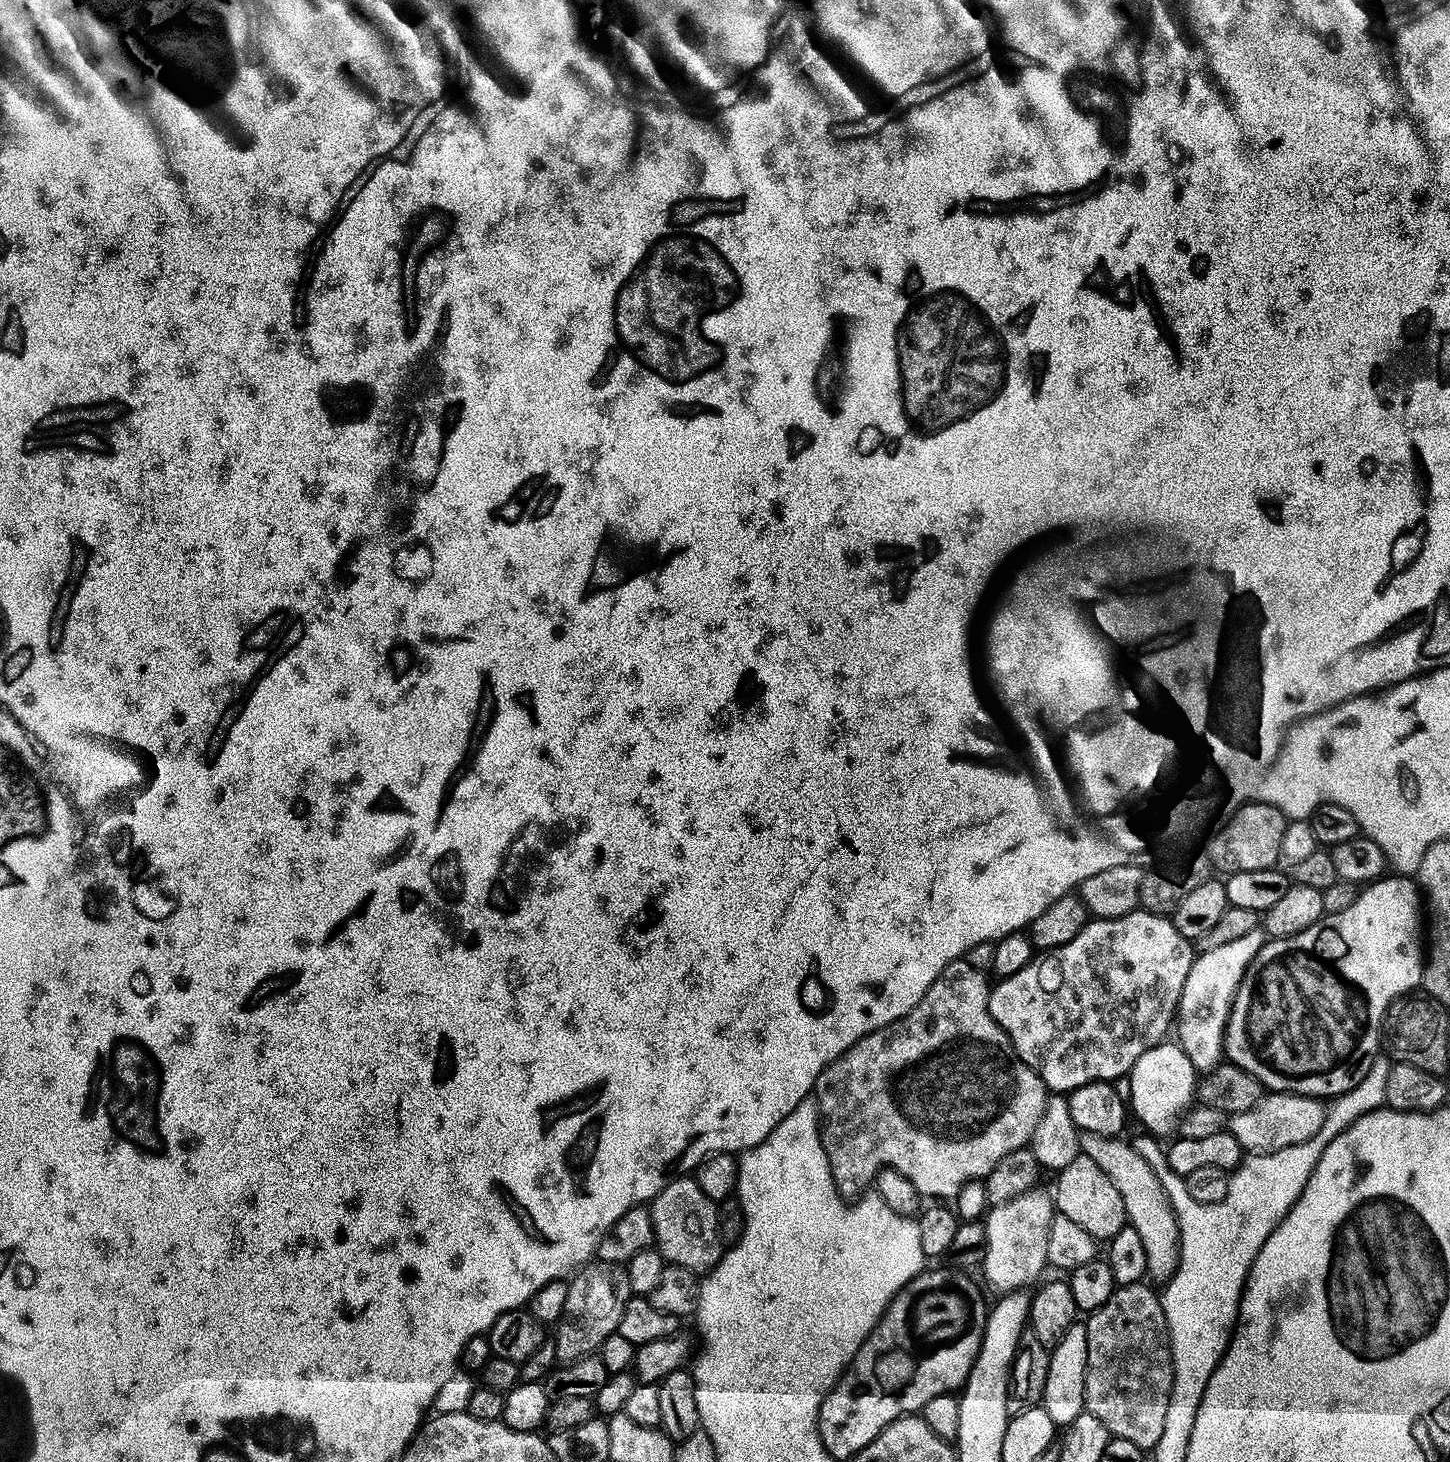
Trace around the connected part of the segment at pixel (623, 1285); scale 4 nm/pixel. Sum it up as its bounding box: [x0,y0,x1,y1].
[554,1262,630,1363]

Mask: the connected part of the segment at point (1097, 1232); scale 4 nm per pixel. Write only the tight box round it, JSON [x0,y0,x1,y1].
[1054,1156,1128,1242]

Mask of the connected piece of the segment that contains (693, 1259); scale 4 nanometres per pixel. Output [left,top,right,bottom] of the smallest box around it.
[650,1175,722,1274]

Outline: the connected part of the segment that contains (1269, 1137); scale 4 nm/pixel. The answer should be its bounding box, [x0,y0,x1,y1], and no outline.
[1228,1092,1322,1153]

